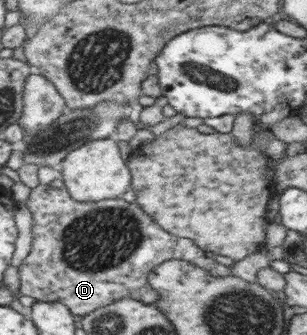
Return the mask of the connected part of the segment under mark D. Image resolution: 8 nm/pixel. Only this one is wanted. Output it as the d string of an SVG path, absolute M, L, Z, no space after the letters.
M37 185L32 189L27 204L33 215L35 238L29 253L17 266L18 292L34 298L36 302L61 302L73 315L85 317L125 297L139 299L149 305L161 302L162 295L151 286L149 277L156 266L167 260L192 260L197 266L207 269L211 276L233 276L231 265L219 264L212 254L202 250L188 236L183 238L171 234L136 202L126 202L122 198L83 202L75 200L65 186Z

